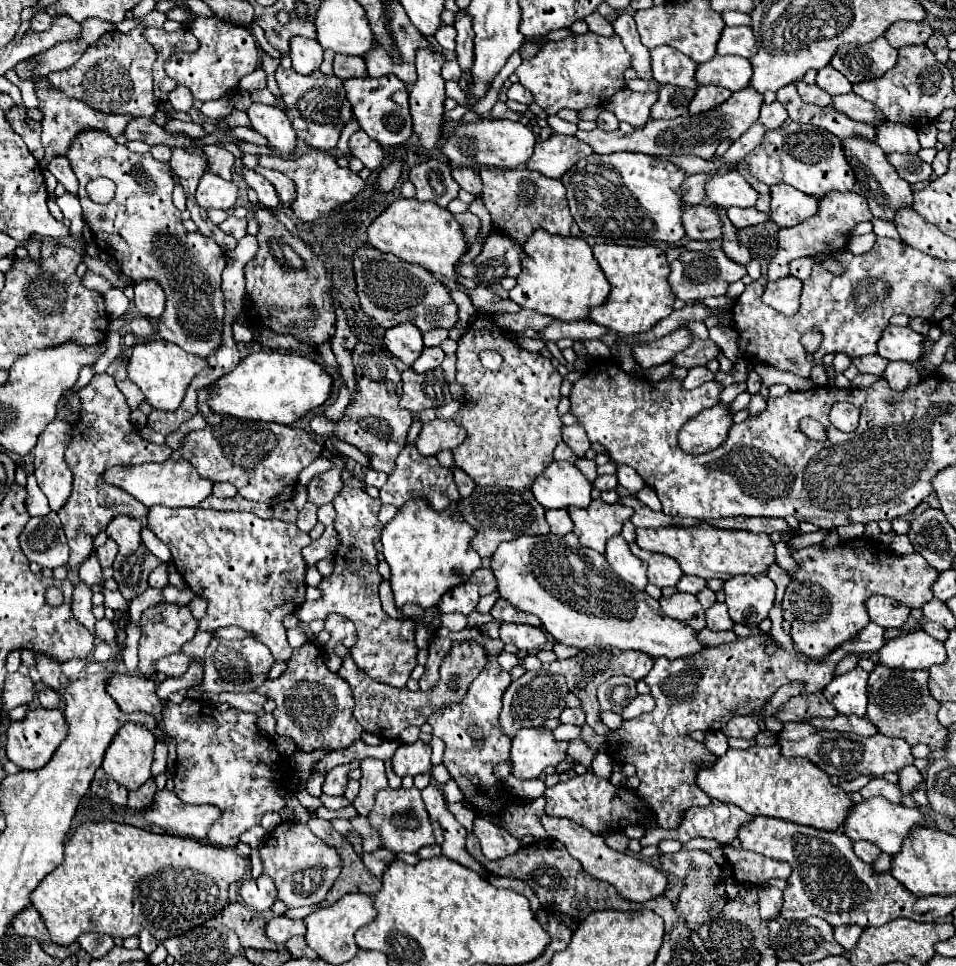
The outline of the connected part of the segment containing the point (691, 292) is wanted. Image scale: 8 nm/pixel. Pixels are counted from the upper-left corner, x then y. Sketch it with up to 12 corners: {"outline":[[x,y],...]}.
{"outline":[[684,250],[670,266],[676,298],[724,296],[746,276],[722,250]]}

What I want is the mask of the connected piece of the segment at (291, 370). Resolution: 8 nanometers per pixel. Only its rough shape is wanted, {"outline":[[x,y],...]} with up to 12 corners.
{"outline":[[252,352],[212,384],[222,416],[294,424],[332,376],[312,358]]}

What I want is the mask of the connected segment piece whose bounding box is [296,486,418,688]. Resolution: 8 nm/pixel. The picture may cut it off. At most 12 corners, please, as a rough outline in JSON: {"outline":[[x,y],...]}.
{"outline":[[360,488],[332,500],[340,544],[322,598],[302,622],[354,622],[360,670],[404,688],[416,622],[380,604],[380,500]]}

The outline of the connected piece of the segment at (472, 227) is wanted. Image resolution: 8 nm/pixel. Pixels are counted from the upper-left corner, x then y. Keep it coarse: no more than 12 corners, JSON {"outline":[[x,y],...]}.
{"outline":[[472,212],[454,214],[458,224],[464,226],[466,240],[472,244],[480,220]]}

